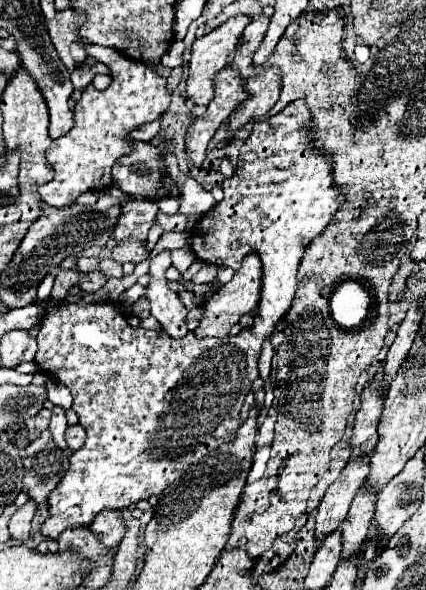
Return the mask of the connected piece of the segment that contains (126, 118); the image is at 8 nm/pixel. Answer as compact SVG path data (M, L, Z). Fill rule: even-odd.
M79 36L88 56L106 64L111 74L111 84L105 90L93 90L91 86L83 88L83 96L75 106L75 126L63 138L51 142L47 148L47 162L53 166L55 176L51 182L39 188L43 202L63 208L73 204L87 190L105 190L111 186L111 168L113 164L131 154L133 138L129 134L141 124L161 118L171 102L171 92L165 88L167 80L159 78L143 62L133 60L113 48L95 44L86 45Z

